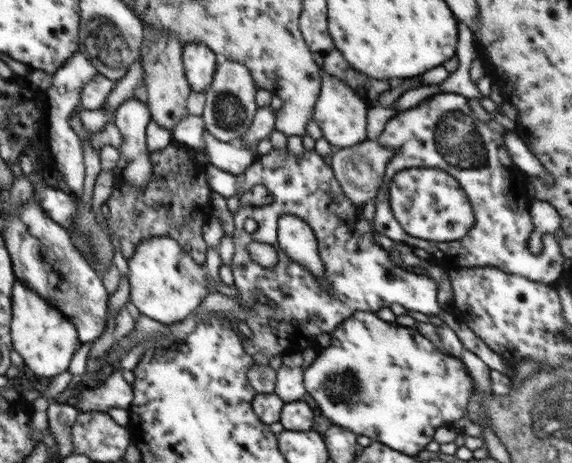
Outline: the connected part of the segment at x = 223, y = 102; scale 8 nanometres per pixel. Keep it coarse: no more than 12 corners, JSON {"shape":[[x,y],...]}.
{"shape":[[219,57],[201,114],[225,143],[248,132],[258,108],[245,64]]}

